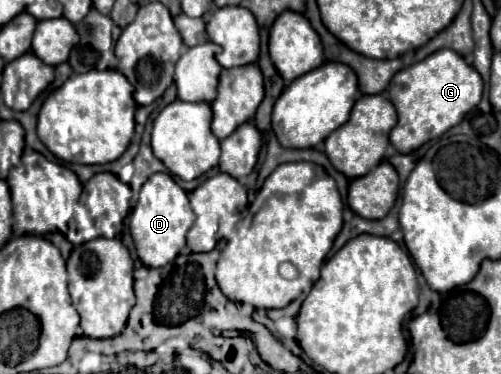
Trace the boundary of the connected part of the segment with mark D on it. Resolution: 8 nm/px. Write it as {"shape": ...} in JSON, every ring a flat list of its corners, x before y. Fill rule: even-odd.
{"shape":[[165,172,149,176,149,180,141,188,139,202,131,212,129,224,129,231,135,240,137,256,141,258,141,262,145,266,159,268,175,260,179,250,185,246,185,234,193,222,195,214,191,210,187,192]]}

